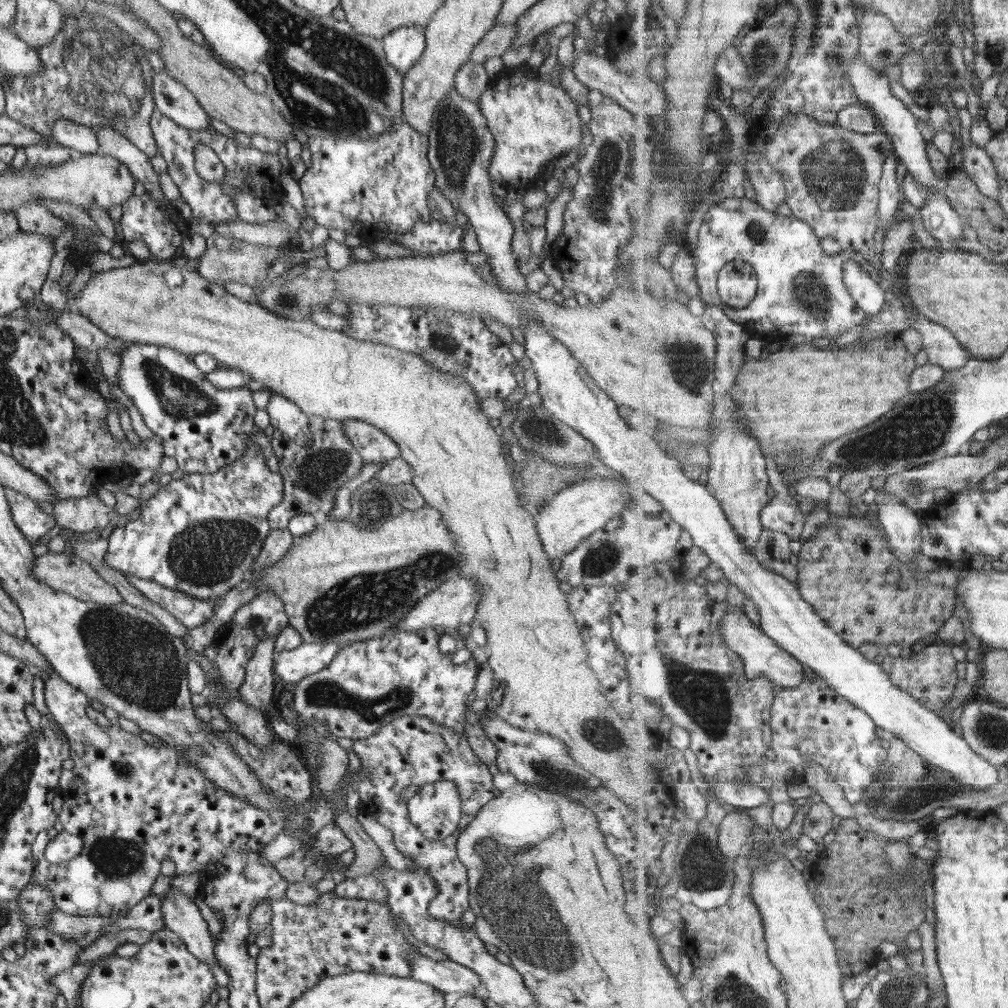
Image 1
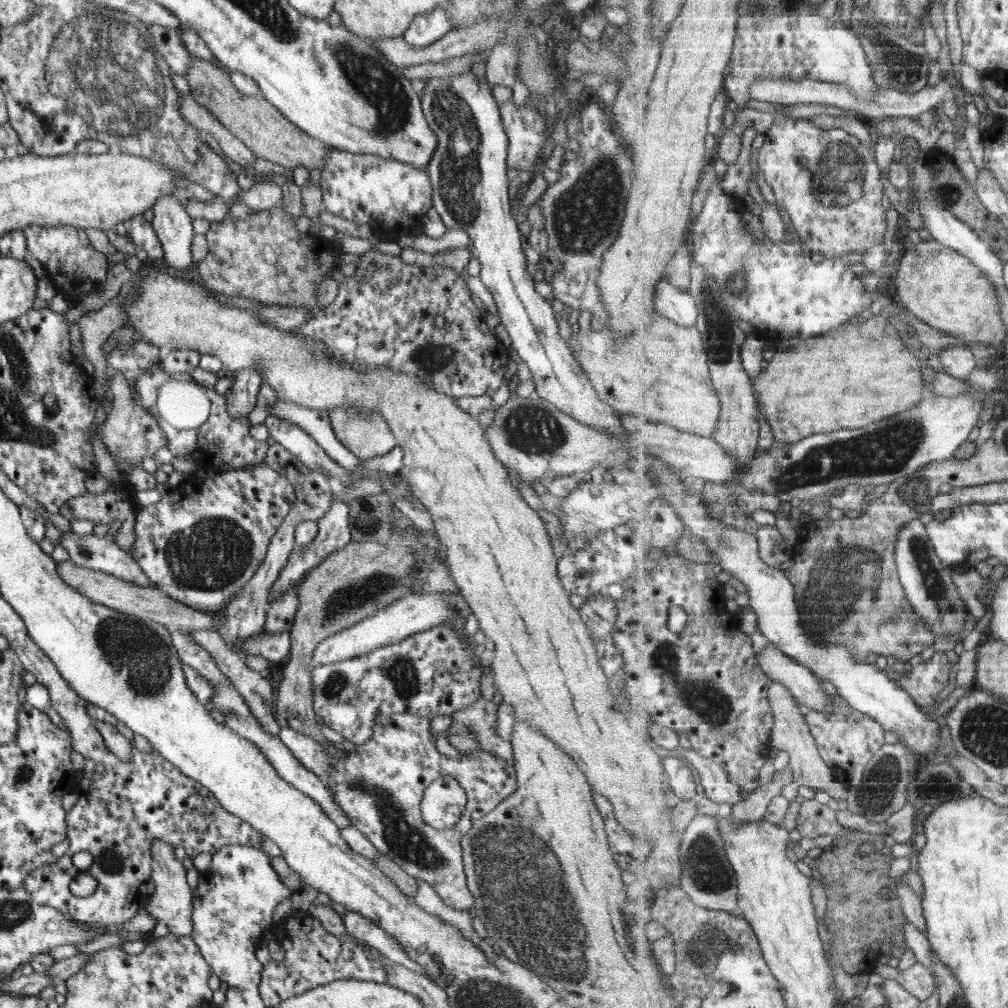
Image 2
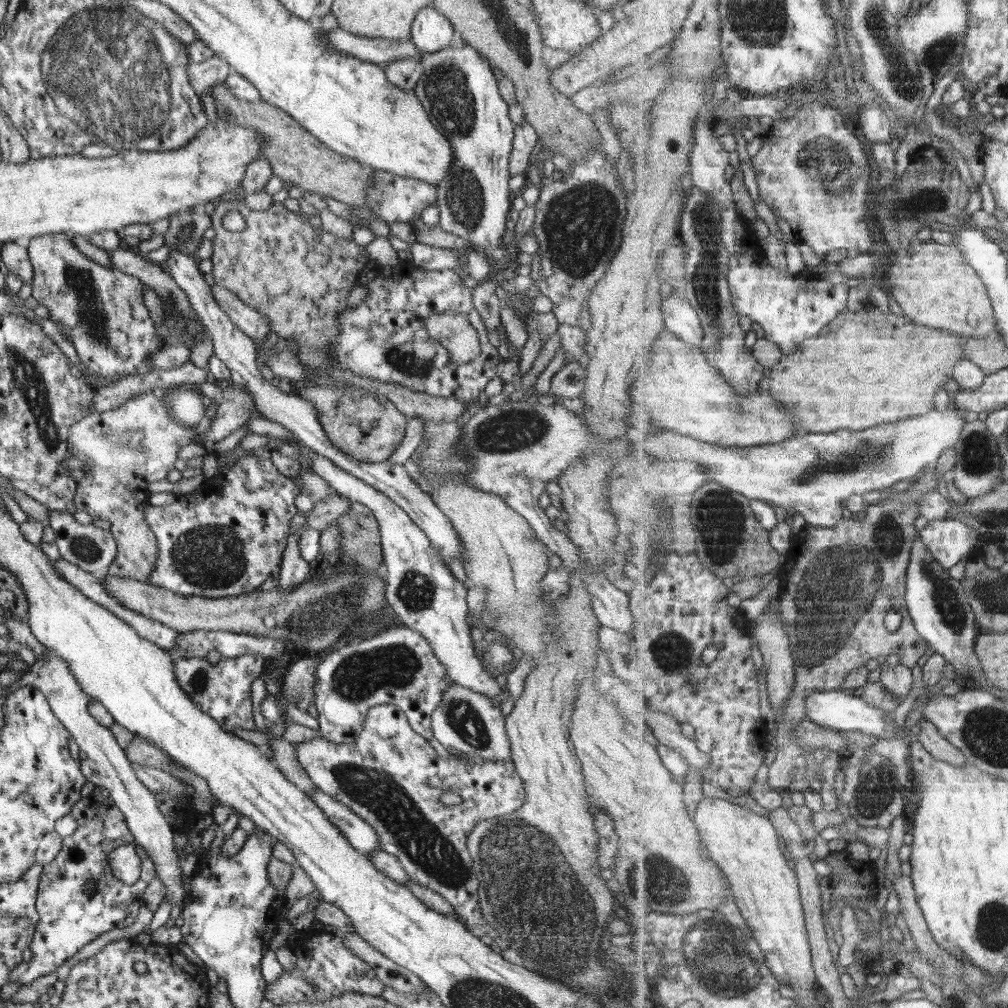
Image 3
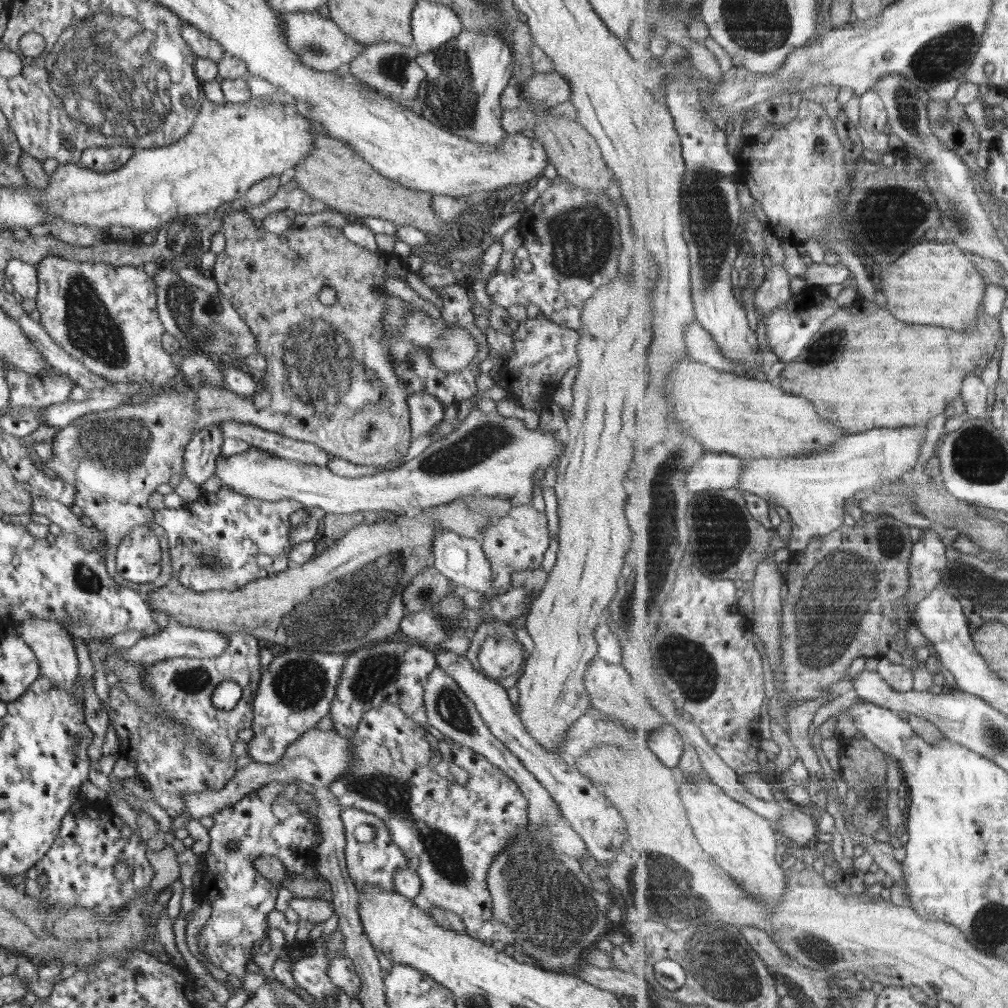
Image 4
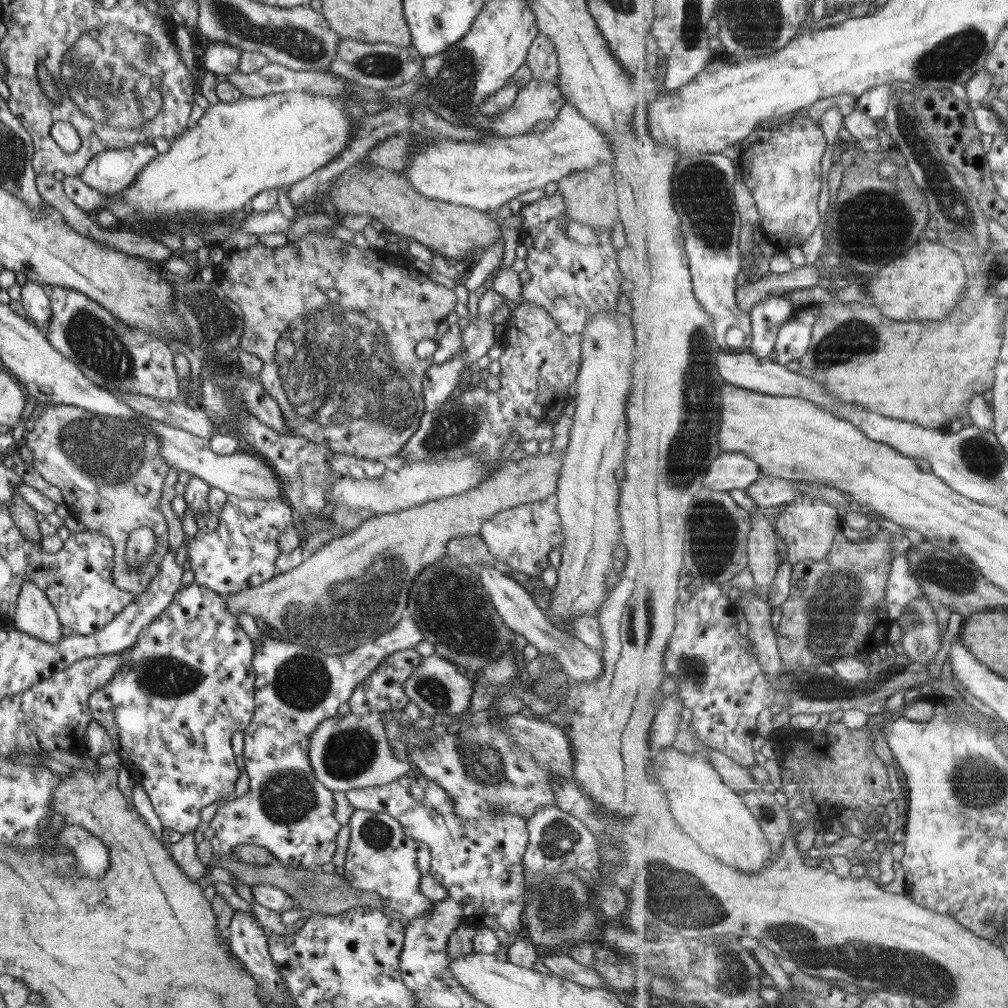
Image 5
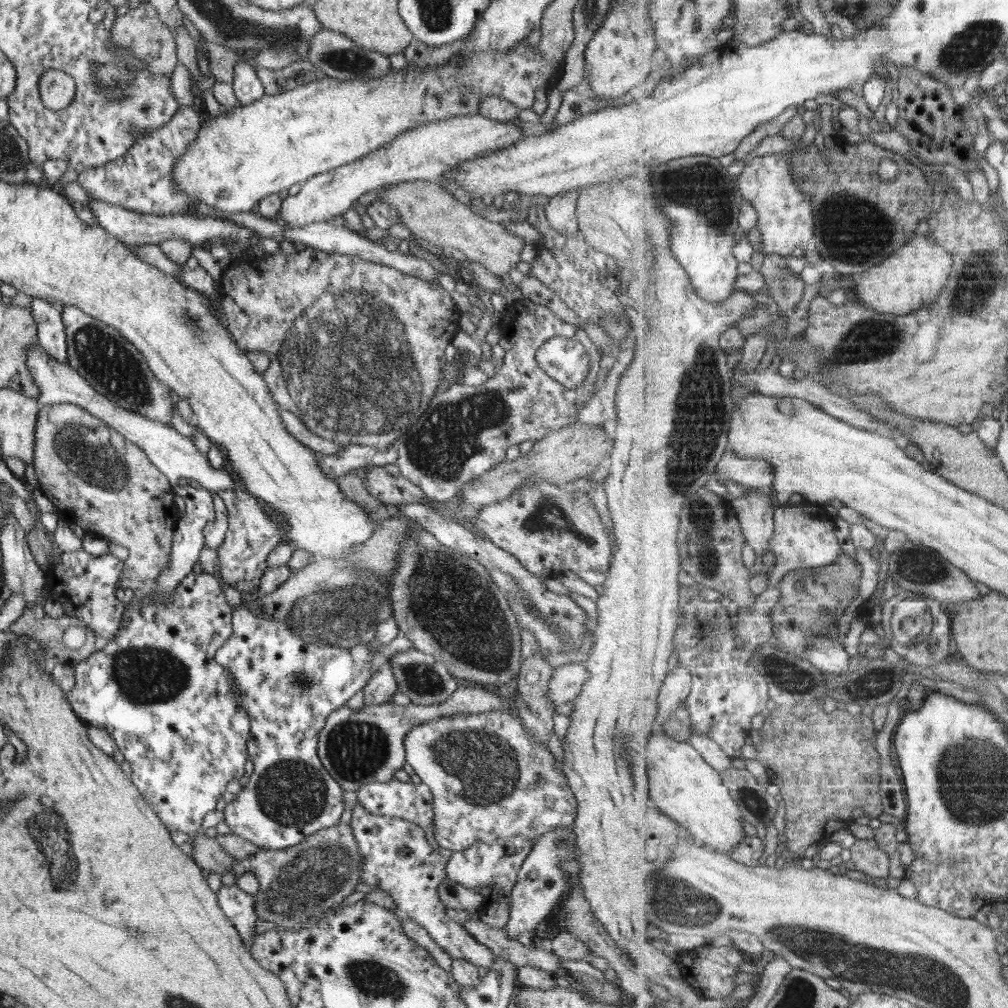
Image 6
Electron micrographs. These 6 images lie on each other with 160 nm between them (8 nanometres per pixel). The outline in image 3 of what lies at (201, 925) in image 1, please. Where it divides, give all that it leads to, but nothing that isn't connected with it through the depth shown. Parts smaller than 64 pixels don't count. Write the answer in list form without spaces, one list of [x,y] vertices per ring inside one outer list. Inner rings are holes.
[[[44,648],[44,654],[35,658],[31,670],[22,674],[18,682],[21,685],[35,687],[47,701],[53,716],[64,726],[73,737],[85,759],[80,761],[80,771],[83,778],[93,785],[108,790],[113,804],[122,812],[125,824],[132,834],[134,844],[147,853],[154,866],[154,878],[165,887],[164,900],[177,910],[183,904],[186,890],[181,884],[181,868],[175,853],[172,840],[172,827],[166,823],[165,817],[157,810],[155,799],[150,790],[136,777],[130,762],[126,759],[124,750],[117,745],[108,727],[99,724],[87,711],[88,698],[69,674],[66,662],[63,662],[50,649]]]

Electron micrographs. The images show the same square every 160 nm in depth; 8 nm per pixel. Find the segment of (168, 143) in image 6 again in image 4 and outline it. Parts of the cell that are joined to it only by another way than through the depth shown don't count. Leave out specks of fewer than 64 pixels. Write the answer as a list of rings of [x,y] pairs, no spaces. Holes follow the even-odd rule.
[[[101,142],[94,147],[81,151],[79,164],[83,168],[95,171],[113,171],[124,166],[125,162],[133,156],[136,148],[113,146],[104,147]]]

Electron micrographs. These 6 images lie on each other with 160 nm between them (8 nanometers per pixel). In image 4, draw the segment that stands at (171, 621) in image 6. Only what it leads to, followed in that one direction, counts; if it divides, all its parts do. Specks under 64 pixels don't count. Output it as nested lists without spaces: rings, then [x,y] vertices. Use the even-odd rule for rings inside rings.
[[[245,633],[225,634],[227,649],[213,658],[187,658],[177,656],[164,658],[146,667],[146,674],[142,678],[142,687],[151,689],[154,694],[155,706],[162,716],[156,718],[153,713],[147,713],[137,709],[133,701],[127,699],[125,694],[115,681],[109,689],[108,698],[99,701],[108,715],[108,722],[113,726],[117,734],[118,752],[121,757],[129,757],[135,764],[137,776],[143,786],[151,791],[155,802],[168,814],[175,818],[184,810],[182,804],[183,794],[214,791],[224,787],[224,784],[232,777],[235,769],[235,756],[231,753],[231,746],[237,739],[237,732],[243,728],[250,728],[253,720],[251,702],[261,676],[259,666],[259,646],[257,639]],[[223,681],[233,681],[241,688],[241,697],[233,710],[217,710],[211,704],[213,689]],[[171,718],[181,724],[190,733],[180,733],[171,725]]]

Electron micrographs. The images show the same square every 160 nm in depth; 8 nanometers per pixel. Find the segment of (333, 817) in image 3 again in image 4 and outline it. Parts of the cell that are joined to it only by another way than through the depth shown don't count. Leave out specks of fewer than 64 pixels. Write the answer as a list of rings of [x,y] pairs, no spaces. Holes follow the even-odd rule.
[[[353,807],[341,808],[339,818],[343,825],[345,837],[344,861],[348,876],[355,888],[367,885],[397,893],[392,883],[393,873],[396,868],[408,868],[408,864],[406,864],[406,858],[399,847],[391,841],[385,823],[373,814]]]

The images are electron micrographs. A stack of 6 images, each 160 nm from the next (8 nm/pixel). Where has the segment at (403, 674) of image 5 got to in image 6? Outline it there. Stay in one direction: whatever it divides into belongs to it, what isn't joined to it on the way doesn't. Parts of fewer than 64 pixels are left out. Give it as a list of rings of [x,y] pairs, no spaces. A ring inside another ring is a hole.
[[[390,662],[383,664],[368,678],[362,686],[363,705],[379,705],[389,701],[397,688],[396,678],[392,673]]]

